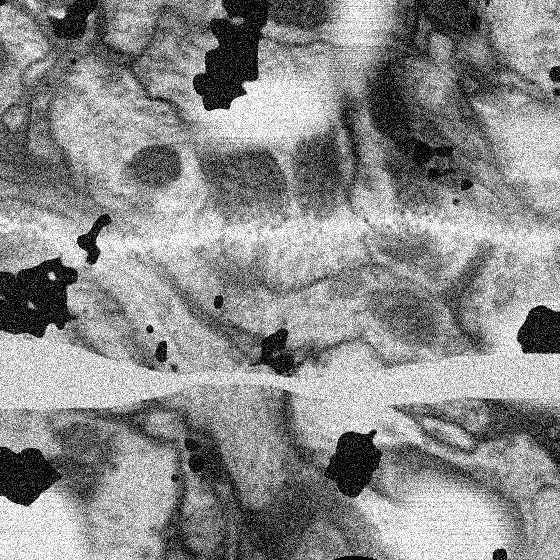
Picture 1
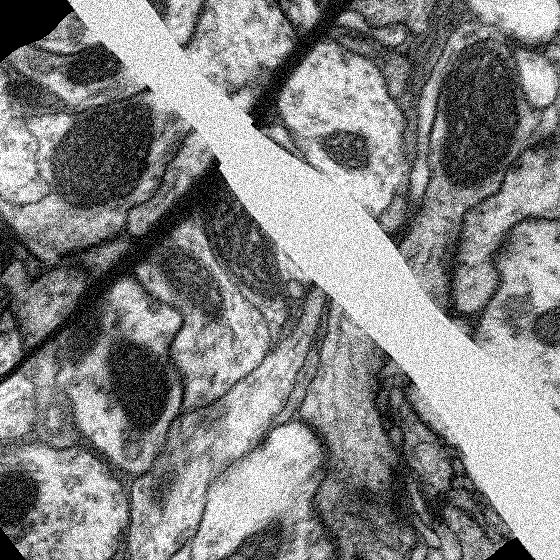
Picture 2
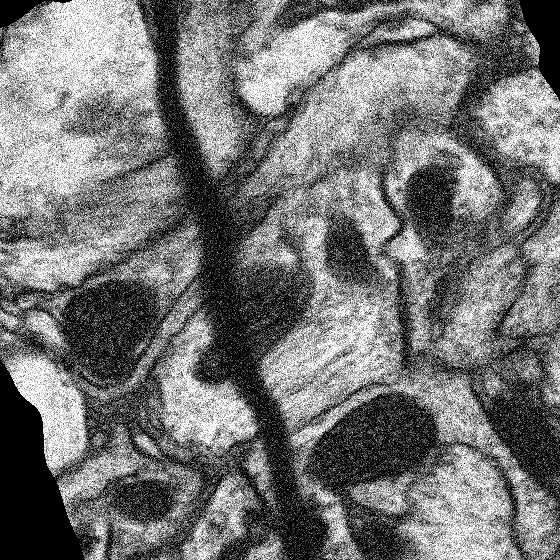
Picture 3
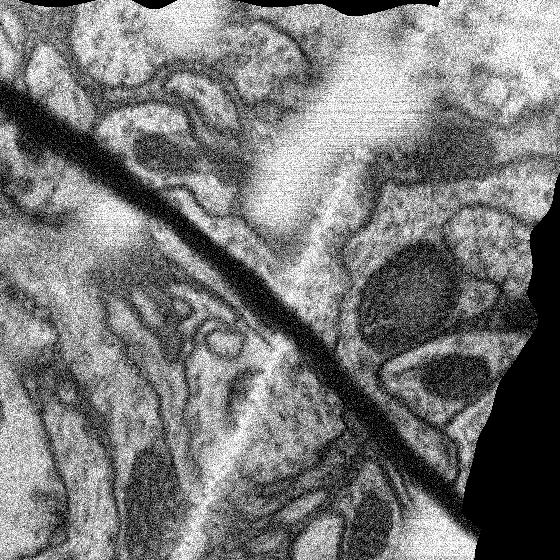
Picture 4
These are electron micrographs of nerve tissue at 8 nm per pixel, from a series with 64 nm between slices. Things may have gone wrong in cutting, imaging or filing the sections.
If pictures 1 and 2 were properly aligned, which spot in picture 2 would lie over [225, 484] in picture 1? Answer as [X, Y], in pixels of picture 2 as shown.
[392, 435]

